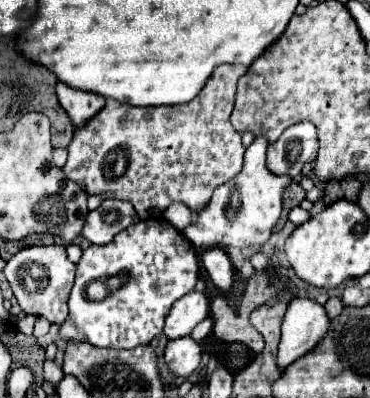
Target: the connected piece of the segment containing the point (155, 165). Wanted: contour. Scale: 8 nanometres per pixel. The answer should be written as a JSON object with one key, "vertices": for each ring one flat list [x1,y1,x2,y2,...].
{"vertices":[[220,65,198,97,194,97,190,103,174,107,134,107,106,99,106,105,90,121,74,129,72,143,68,145,68,161,64,165,66,177,78,183,88,195,96,193,102,199,130,201,140,219,152,219,154,209,162,213,174,201,188,205,192,213,200,213,208,205,214,189,224,185,224,181,234,179,242,169,244,147,228,117,234,107,236,83,244,73,244,65]]}

